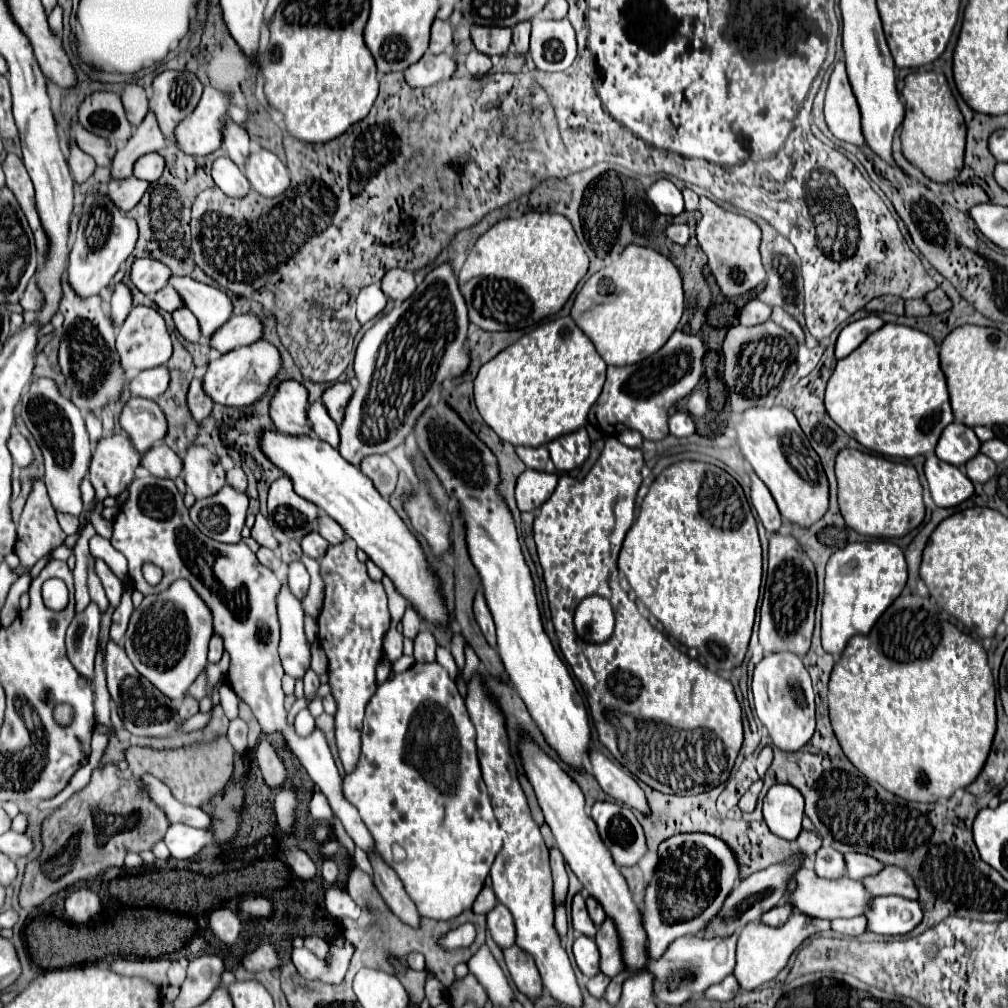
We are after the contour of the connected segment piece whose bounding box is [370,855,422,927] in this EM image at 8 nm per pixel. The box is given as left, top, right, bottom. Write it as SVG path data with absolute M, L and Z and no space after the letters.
M372 855L370 863L374 869L374 885L376 885L378 893L382 895L382 899L386 901L386 905L390 907L390 911L396 917L400 917L402 923L408 923L410 927L420 927L422 917L420 917L416 905L412 903L412 899L406 895L404 885L396 877L396 873L384 863L384 859L380 855Z

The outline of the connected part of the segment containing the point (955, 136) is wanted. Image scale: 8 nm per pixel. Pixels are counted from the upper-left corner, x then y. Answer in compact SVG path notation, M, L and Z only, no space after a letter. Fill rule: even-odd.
M910 73L904 83L906 85L902 89L902 97L906 105L906 117L900 133L902 153L910 163L918 165L932 181L946 183L960 173L960 167L964 167L964 117L942 73Z

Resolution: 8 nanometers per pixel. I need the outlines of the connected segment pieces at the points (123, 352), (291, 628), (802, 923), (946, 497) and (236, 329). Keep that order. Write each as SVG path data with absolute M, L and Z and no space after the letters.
M144 305L134 307L120 327L120 333L116 337L116 351L120 355L120 365L128 375L168 363L172 355L172 341L162 315L152 307L144 307Z
M288 585L282 587L278 595L278 617L282 627L280 639L280 659L286 675L302 679L310 669L310 643L304 635L304 613L300 601L290 593Z
M794 913L782 927L768 927L764 923L748 923L740 937L738 937L738 947L736 947L736 969L734 969L734 977L740 983L742 989L756 989L762 983L772 981L788 963L790 955L794 949L798 949L798 945L818 933L818 931L828 931L830 929L830 921L822 921L822 919L814 919L802 913Z
M936 455L926 457L924 473L938 507L956 507L974 493L972 481L958 467L940 461Z
M238 315L228 319L212 339L208 339L208 345L216 349L218 353L228 353L236 347L250 345L262 339L262 323L256 315Z

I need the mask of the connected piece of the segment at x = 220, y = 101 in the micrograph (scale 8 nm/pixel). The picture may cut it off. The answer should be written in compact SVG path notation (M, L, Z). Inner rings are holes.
M206 87L204 95L194 109L178 127L176 139L178 149L190 155L210 155L220 143L220 123L224 123L224 115L228 115L230 95L222 93L214 87Z

